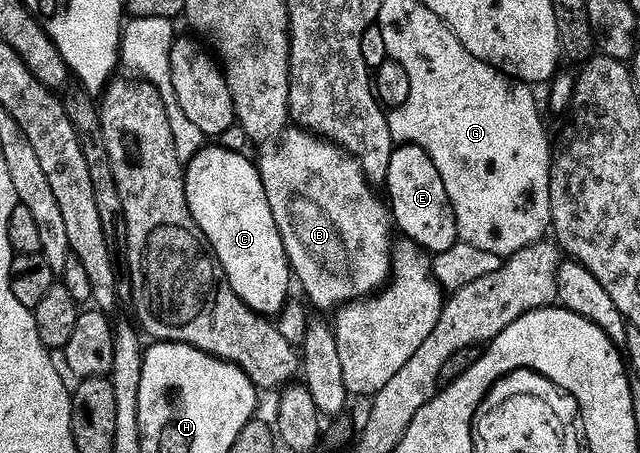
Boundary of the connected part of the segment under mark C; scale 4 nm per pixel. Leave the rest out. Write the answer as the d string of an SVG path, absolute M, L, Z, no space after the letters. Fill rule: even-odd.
M211 143L186 162L185 176L189 211L193 219L197 219L197 227L201 227L205 239L211 245L222 276L229 279L233 291L237 291L239 298L255 313L280 314L289 301L287 292L291 285L293 289L293 270L291 260L287 258L285 243L281 239L281 231L277 227L277 219L273 219L273 211L269 207L256 162L231 149L222 149L219 143Z

